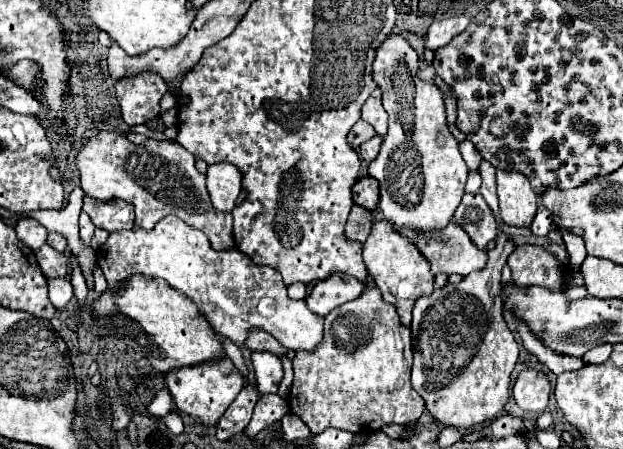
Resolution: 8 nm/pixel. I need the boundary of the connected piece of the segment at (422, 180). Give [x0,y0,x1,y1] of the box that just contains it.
[369,35,469,231]

